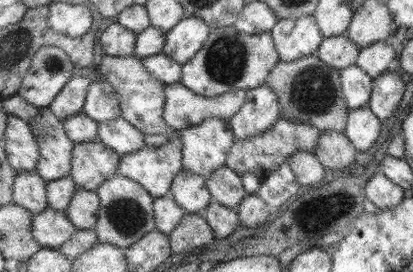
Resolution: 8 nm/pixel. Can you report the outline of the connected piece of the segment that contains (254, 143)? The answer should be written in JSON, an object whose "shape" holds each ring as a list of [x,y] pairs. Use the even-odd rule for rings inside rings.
{"shape":[[[281,117],[271,129],[245,141],[242,139],[236,140],[234,147],[229,152],[226,166],[243,176],[253,173],[259,179],[265,180],[270,172],[277,171],[283,162],[289,161],[295,152],[309,151],[314,153],[314,149],[318,147],[322,132],[322,130],[317,129],[310,123]]]}

